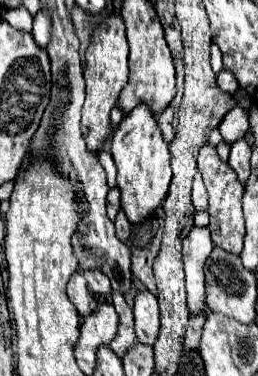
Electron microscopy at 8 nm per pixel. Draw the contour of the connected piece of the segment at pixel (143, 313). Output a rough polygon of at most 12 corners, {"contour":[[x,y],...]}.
{"contour":[[135,296],[135,334],[153,346],[159,334],[157,296]]}

